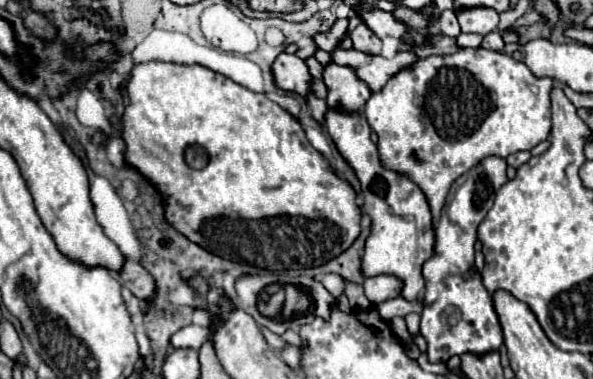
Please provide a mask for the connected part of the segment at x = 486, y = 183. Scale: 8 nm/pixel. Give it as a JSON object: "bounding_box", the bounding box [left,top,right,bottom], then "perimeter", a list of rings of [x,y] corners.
{"bounding_box":[421,158,507,362],"perimeter":[[[485,158],[465,176],[457,178],[449,190],[447,202],[435,230],[433,256],[423,266],[425,308],[421,314],[421,334],[427,340],[431,362],[447,362],[455,354],[485,354],[499,350],[503,344],[501,326],[493,310],[489,292],[481,284],[481,276],[473,270],[473,254],[477,242],[477,226],[493,206],[497,190],[507,182],[507,162],[503,158]]]}

